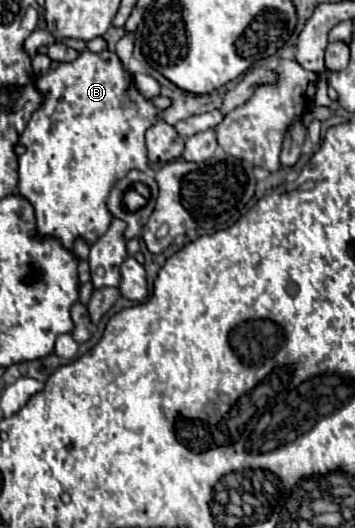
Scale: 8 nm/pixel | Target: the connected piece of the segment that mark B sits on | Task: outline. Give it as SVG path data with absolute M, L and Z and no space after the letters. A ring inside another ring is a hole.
M69 38L67 44L81 52L79 58L63 62L59 68L37 78L37 88L45 94L45 102L35 110L19 138L19 144L27 148L19 156L19 194L35 208L37 236L55 238L67 250L73 250L77 238L83 238L91 246L107 232L107 226L113 220L105 206L111 186L133 168L149 168L145 132L155 124L157 108L137 92L133 78L123 70L117 54L109 50L95 54L83 40Z

